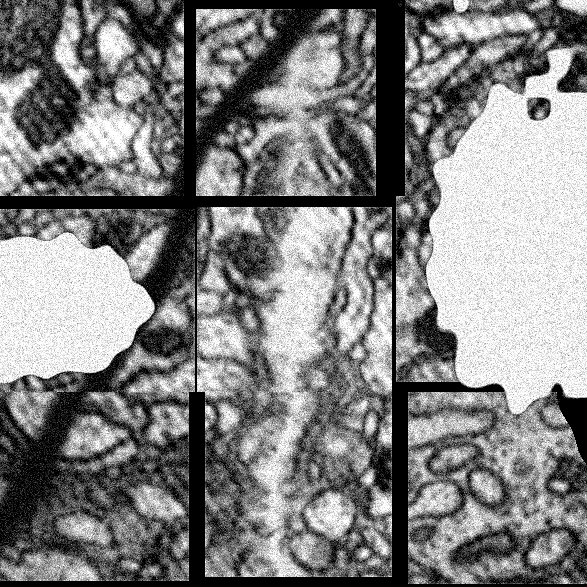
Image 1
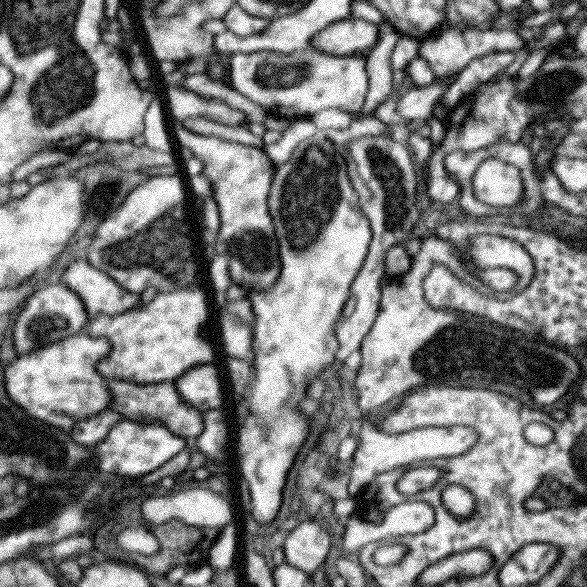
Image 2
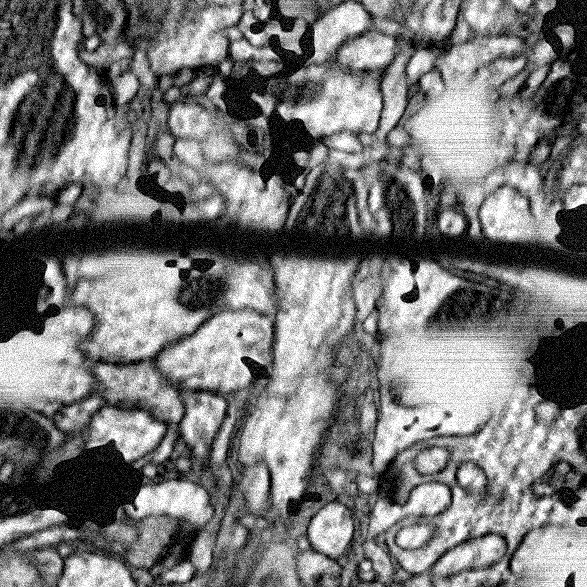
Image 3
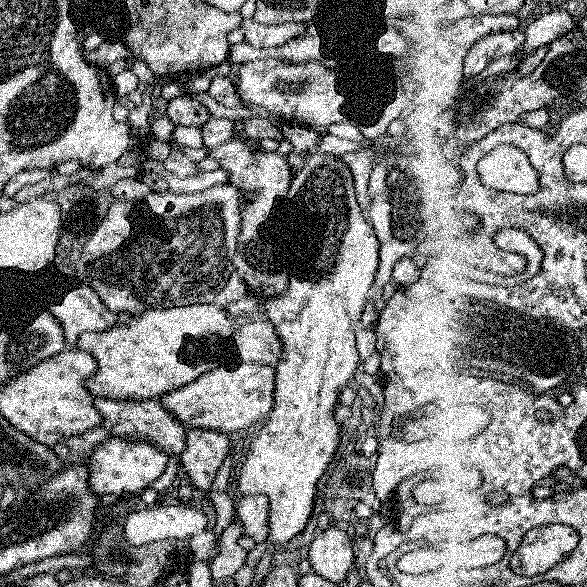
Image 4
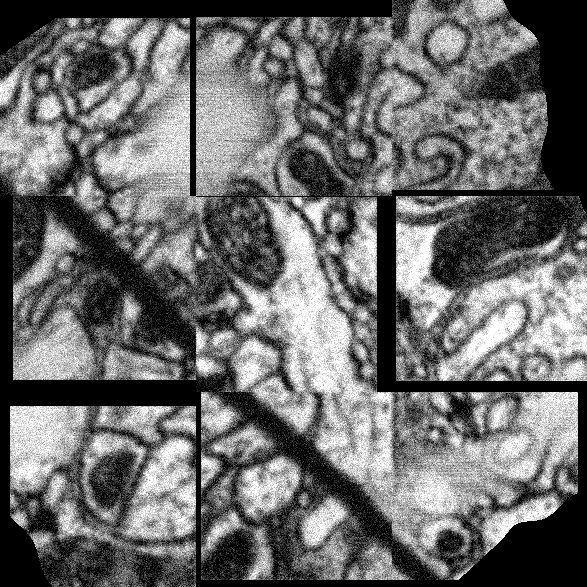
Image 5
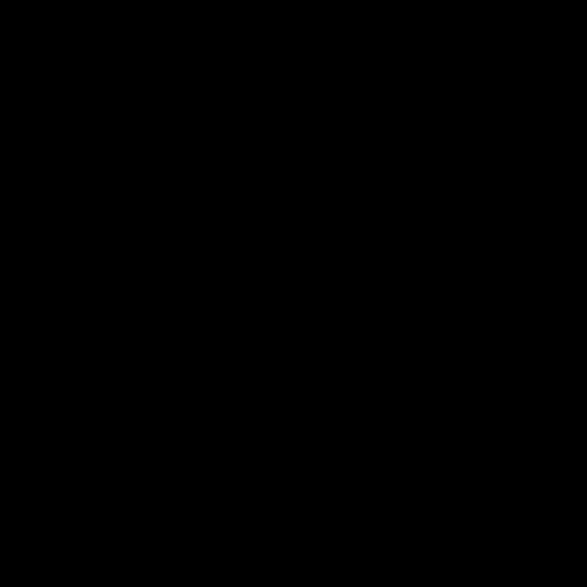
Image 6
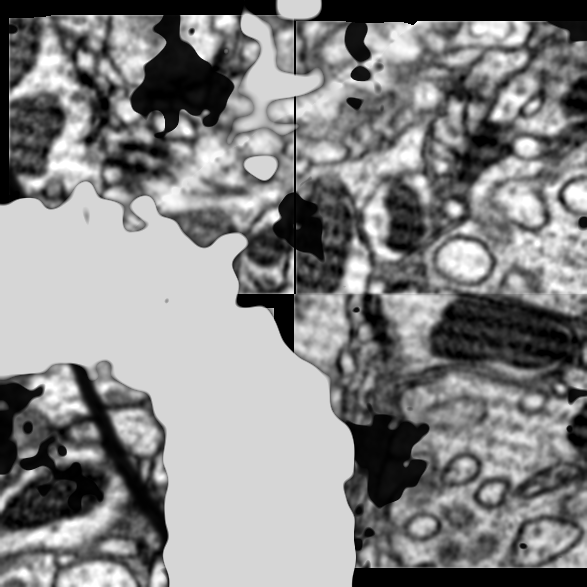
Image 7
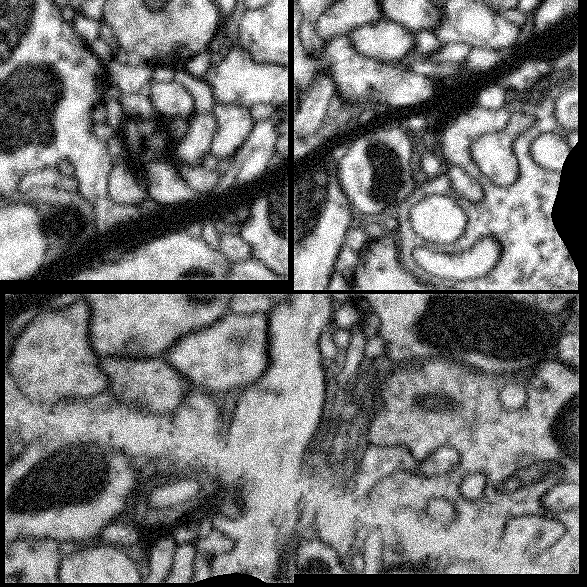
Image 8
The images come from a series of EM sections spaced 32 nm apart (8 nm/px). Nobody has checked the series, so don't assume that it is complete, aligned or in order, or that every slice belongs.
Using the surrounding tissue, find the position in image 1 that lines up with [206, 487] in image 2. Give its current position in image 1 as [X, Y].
[159, 480]

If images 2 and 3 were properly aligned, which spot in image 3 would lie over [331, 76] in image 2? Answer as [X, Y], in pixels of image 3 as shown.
[346, 94]

